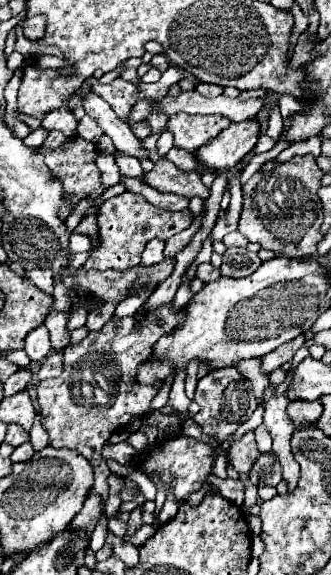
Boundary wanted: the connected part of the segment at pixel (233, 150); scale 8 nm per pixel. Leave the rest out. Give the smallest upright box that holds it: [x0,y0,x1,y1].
[196,119,260,171]

